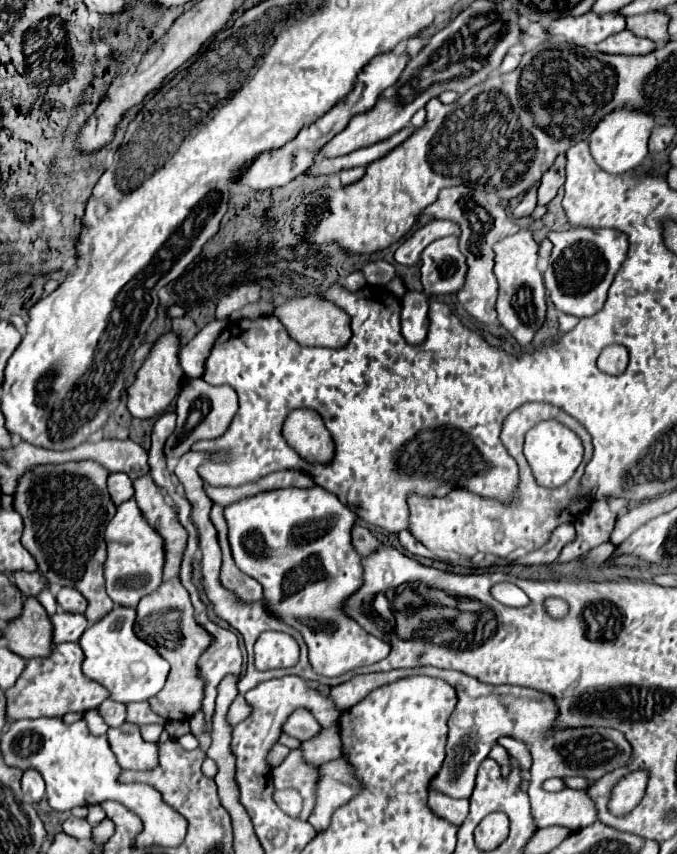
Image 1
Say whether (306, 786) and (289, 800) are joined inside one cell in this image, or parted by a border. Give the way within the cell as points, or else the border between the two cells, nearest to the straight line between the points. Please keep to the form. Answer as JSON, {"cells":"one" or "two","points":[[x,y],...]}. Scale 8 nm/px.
{"cells":"two","points":[[276,790],[297,790],[301,794],[301,797],[303,798],[303,808],[301,814],[299,815],[299,818]]}

